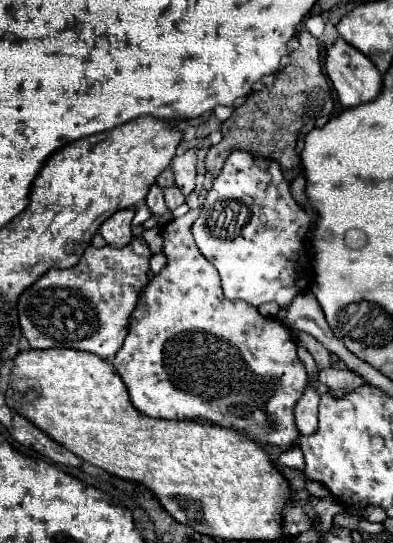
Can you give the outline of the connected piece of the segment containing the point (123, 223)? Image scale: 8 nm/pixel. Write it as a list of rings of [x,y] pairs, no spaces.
[[[128,207],[128,209],[122,209],[120,213],[114,213],[108,221],[104,221],[104,225],[100,227],[100,235],[104,237],[106,245],[124,247],[132,241],[130,223],[134,213],[136,213],[136,207]]]

